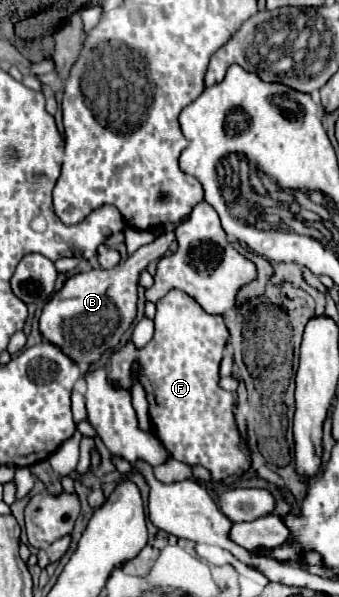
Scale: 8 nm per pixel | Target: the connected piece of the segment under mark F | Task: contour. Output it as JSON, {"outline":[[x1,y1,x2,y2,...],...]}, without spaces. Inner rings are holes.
{"outline":[[172,289,172,291,168,291,160,301,156,301,156,317,154,317,154,323,156,323,154,337,152,337,152,341,146,343,142,349,138,349,132,341,128,341,124,347,120,347,118,351,114,351,114,353,110,355,110,379,112,379,112,383,114,383,116,387,120,387,120,389,128,389,128,391,130,391,130,389,132,389,132,383,134,383,134,375,136,375,136,379,142,383,142,387,144,387,144,391,146,391,148,411,150,411,150,421,152,421,152,431,154,431,154,435,164,443,164,447,172,453,174,459,178,459,178,461,182,461,182,463,186,463,186,465,202,465,202,467,210,469,210,473,214,475,214,479,228,479,228,477,236,475,238,471,240,471,240,473,246,471,246,469,250,467,250,455,248,455,246,449,240,449,240,445,242,445,242,435,240,435,240,431,238,431,236,417,234,417,236,395,224,391,224,389,218,385,218,381,220,381,220,373,218,373,218,369,220,369,220,359,222,359,222,351,224,351,224,347,226,347,226,343,228,343,228,337,230,337,230,333,228,333,228,329,226,329,226,325,224,325,222,315,210,315,210,313,206,313,190,295,186,295,184,291],[134,363,138,365,138,371,132,371,132,365,134,365]]}

